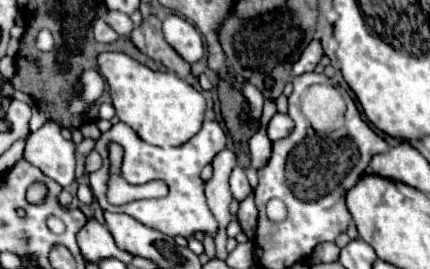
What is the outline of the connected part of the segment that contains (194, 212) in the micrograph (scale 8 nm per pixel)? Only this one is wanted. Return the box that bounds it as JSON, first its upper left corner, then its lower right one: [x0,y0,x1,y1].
[89,120,225,238]

